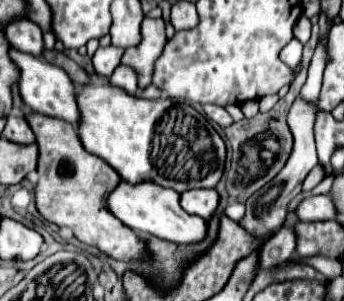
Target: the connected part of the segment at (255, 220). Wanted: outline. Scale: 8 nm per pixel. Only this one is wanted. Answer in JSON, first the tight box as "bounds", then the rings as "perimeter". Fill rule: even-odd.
{"bounds":[239,98,317,240],"perimeter":[[[297,98],[293,108],[289,110],[289,128],[293,128],[293,138],[295,138],[295,146],[289,156],[289,162],[269,184],[265,184],[265,188],[257,190],[245,202],[247,212],[239,220],[239,224],[257,240],[263,240],[269,232],[275,232],[277,228],[281,228],[281,224],[285,222],[285,216],[287,216],[289,202],[301,192],[301,184],[303,184],[305,176],[317,164],[317,152],[315,152],[315,144],[313,144],[313,120],[315,120],[313,108],[309,108],[309,104],[305,104],[305,100]]]}

